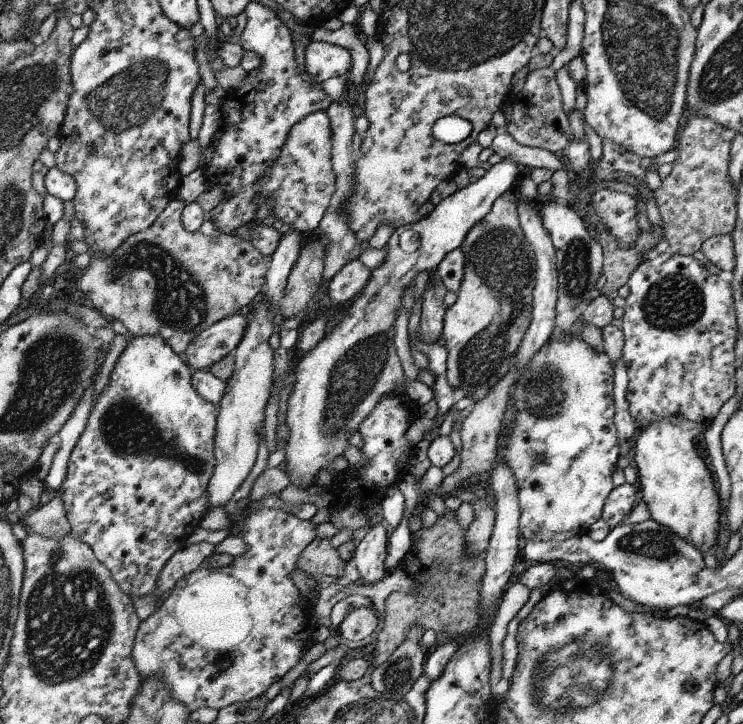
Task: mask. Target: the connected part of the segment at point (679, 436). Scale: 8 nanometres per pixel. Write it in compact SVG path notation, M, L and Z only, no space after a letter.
M669 418L637 429L632 440L633 464L637 470L640 500L648 508L648 518L670 528L682 540L696 547L700 554L713 554L720 534L721 501L718 498L714 474L708 470L694 444L694 438L705 432L705 423L686 419L674 424Z

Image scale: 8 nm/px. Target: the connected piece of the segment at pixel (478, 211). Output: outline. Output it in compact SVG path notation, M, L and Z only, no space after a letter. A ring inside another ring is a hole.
M504 157L501 162L492 165L492 168L477 181L473 180L465 188L458 189L454 194L440 200L427 216L419 218L415 223L394 229L385 246L388 252L384 264L372 270L370 282L364 286L364 290L355 297L356 300L350 306L343 308L342 320L330 332L325 332L324 338L314 348L298 355L292 364L294 387L288 399L284 423L289 429L289 437L284 448L287 452L281 465L286 470L290 482L297 488L306 490L315 484L314 480L320 471L332 471L331 465L334 459L344 454L344 450L350 446L349 439L352 434L360 430L360 424L370 416L376 404L386 395L396 391L401 392L413 400L418 407L434 399L434 393L429 386L406 377L397 354L394 344L396 332L394 324L398 312L404 309L402 298L408 288L412 288L415 284L415 276L423 271L433 271L442 262L445 254L461 246L468 232L492 210L494 202L514 184L518 172L518 164Z

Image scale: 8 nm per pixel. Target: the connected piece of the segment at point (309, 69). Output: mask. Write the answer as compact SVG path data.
M311 40L305 48L305 71L314 82L348 75L352 66L350 51L341 46Z

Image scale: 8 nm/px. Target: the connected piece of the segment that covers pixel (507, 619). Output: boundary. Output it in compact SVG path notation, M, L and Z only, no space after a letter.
M520 581L514 583L505 590L502 602L498 605L494 622L492 622L490 630L488 630L492 660L491 686L496 686L502 679L502 642L506 638L508 625L514 620L522 606L528 602L530 592L530 586L524 586Z

